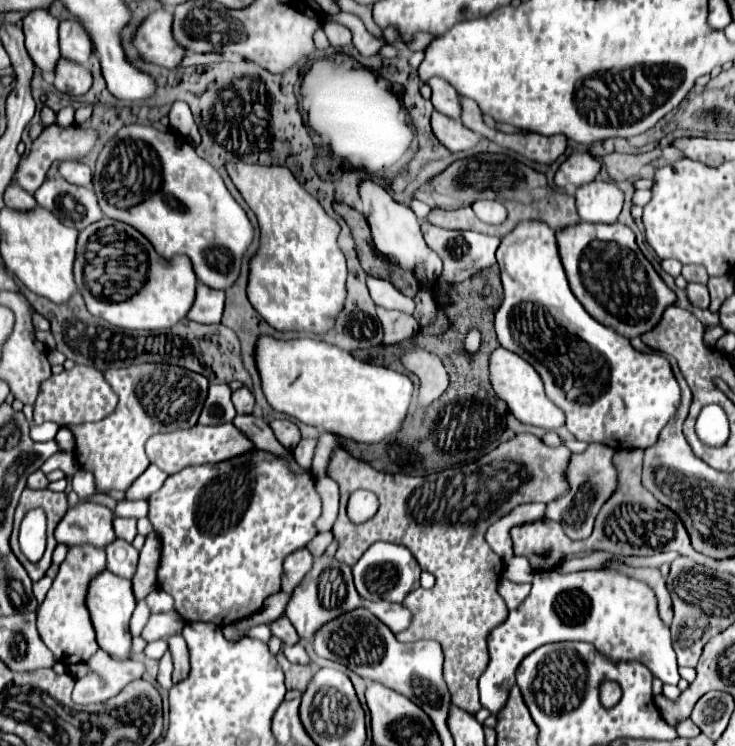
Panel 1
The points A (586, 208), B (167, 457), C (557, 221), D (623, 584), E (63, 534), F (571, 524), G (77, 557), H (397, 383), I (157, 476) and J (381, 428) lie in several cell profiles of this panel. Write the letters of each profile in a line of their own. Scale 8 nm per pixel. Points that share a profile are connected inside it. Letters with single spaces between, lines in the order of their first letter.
A
B
C
D
E
F
G
H J
I

